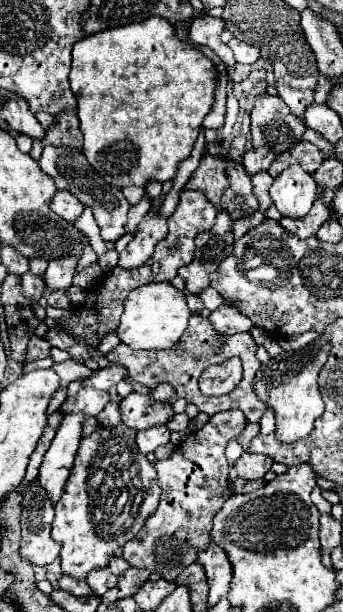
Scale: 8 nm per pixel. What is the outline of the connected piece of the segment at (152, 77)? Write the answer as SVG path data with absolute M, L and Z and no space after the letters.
M151 16L143 22L103 30L75 42L69 82L77 98L87 160L105 180L125 188L145 186L151 180L173 180L179 162L193 150L203 118L213 108L217 68L205 54L181 42L165 18Z

